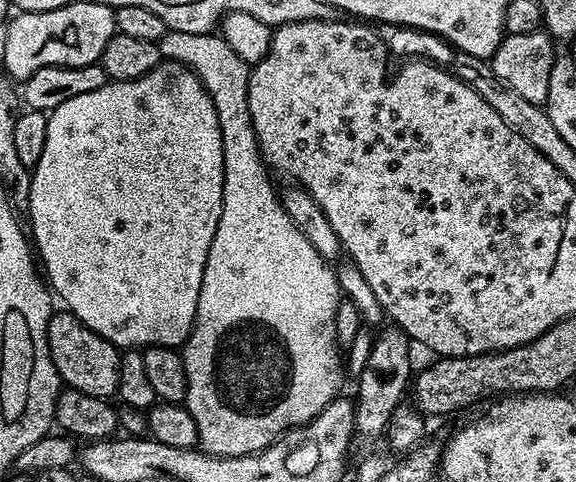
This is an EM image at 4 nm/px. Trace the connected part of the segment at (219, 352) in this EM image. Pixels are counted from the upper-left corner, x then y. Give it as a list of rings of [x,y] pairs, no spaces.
[[[170,31],[160,45],[165,52],[170,51],[175,60],[181,61],[195,75],[201,79],[210,98],[214,100],[214,107],[218,110],[218,124],[222,126],[222,144],[226,149],[226,185],[224,187],[224,197],[222,198],[222,212],[220,221],[216,229],[216,237],[212,241],[212,249],[208,253],[208,261],[204,269],[204,281],[200,289],[200,301],[198,302],[198,318],[185,340],[186,355],[194,364],[191,365],[191,375],[188,375],[188,383],[194,386],[194,391],[199,395],[201,402],[206,407],[211,403],[234,403],[234,411],[238,411],[238,419],[242,419],[242,387],[246,387],[246,423],[285,423],[288,429],[295,429],[301,423],[309,424],[317,419],[318,414],[326,407],[331,406],[335,401],[334,394],[342,387],[342,355],[337,337],[337,325],[335,319],[339,302],[343,298],[342,291],[338,288],[338,279],[334,276],[335,269],[326,261],[321,253],[314,247],[311,236],[302,232],[305,231],[299,224],[287,215],[282,207],[282,200],[279,192],[274,191],[270,184],[270,175],[266,172],[266,167],[262,164],[262,159],[258,156],[259,132],[256,130],[253,119],[250,118],[250,81],[252,78],[251,64],[241,59],[240,53],[235,49],[229,38],[221,39],[215,33],[205,33],[200,35],[186,35],[183,31]]]

